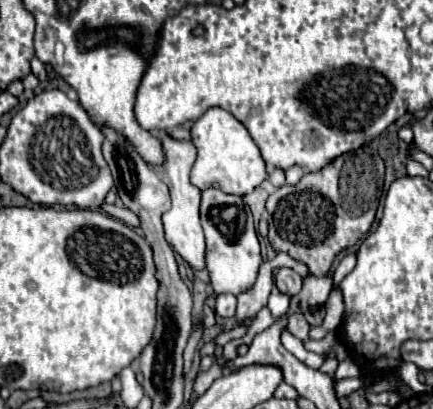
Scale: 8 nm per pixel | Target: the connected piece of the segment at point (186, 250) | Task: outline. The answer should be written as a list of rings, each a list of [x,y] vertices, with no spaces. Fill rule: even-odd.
[[[165,137],[163,141],[163,151],[165,151],[165,163],[159,169],[163,183],[169,187],[171,195],[171,209],[163,213],[163,225],[165,225],[165,235],[175,253],[183,257],[185,263],[193,269],[205,269],[205,239],[203,239],[203,229],[199,221],[199,203],[201,203],[201,191],[191,185],[189,173],[191,165],[195,161],[195,147],[191,141],[173,141],[171,137]]]

